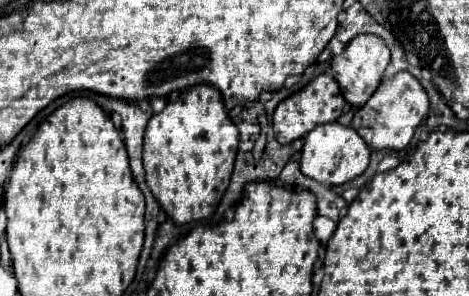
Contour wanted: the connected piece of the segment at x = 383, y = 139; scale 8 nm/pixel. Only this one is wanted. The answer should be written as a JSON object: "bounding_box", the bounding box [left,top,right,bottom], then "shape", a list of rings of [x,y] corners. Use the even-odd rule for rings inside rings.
{"bounding_box":[351,71,429,149],"shape":[[[401,71],[393,77],[391,83],[381,83],[371,99],[355,113],[351,127],[365,139],[371,149],[405,149],[429,111],[429,99],[421,83],[407,71]]]}

